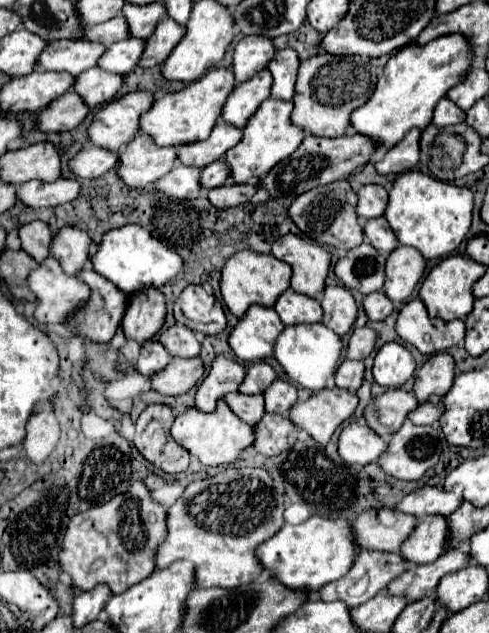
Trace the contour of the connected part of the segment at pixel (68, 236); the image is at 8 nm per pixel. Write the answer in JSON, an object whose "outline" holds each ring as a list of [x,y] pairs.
{"outline":[[[77,227],[59,229],[49,245],[51,257],[55,257],[67,275],[77,275],[89,261],[89,235]]]}

